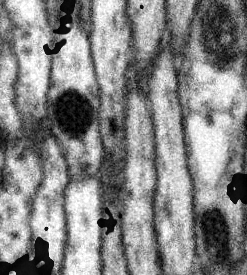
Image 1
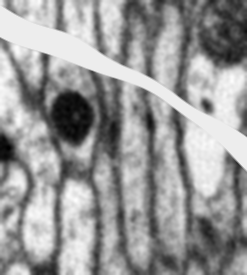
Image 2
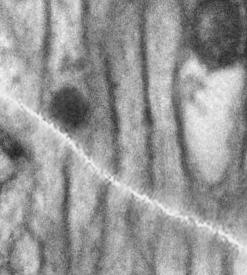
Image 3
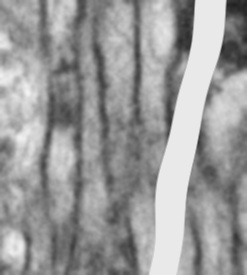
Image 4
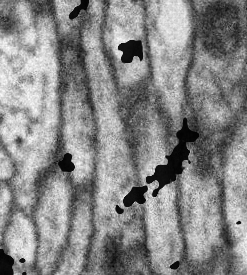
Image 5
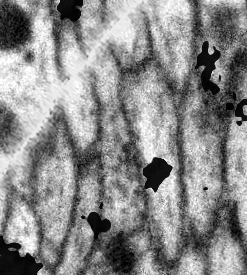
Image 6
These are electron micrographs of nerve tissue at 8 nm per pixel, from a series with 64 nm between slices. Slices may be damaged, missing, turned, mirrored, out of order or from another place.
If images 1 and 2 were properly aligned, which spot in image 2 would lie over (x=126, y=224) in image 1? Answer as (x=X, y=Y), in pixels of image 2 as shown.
(x=125, y=226)

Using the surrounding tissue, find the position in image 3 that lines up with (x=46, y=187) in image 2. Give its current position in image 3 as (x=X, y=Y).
(x=55, y=181)

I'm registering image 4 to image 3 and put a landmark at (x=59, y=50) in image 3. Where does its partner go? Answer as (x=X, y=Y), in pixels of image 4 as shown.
(x=55, y=51)

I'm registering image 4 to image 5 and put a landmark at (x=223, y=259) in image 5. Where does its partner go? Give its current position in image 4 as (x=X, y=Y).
(x=237, y=260)

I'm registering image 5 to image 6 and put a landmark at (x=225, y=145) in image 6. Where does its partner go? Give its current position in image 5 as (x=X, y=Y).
(x=222, y=149)

